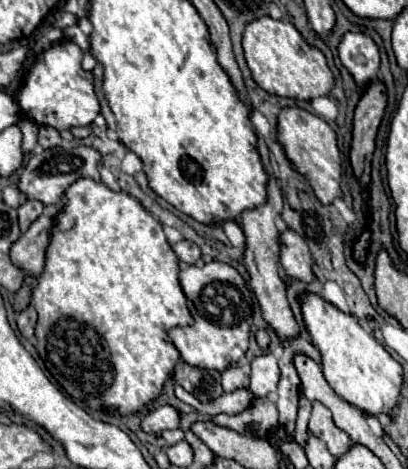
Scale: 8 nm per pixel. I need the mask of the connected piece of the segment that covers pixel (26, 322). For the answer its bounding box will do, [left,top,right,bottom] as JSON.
[16,305,36,339]

